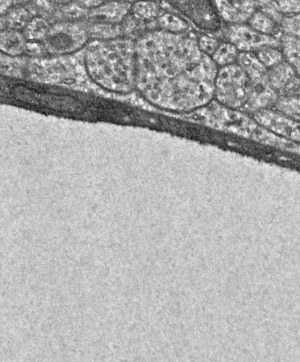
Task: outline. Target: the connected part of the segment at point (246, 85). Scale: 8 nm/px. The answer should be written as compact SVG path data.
M237 62L219 67L215 84L215 98L221 104L231 109L245 109L252 82Z

